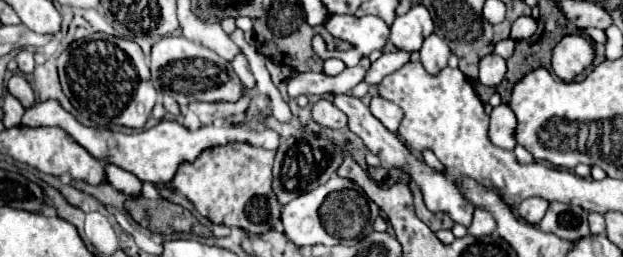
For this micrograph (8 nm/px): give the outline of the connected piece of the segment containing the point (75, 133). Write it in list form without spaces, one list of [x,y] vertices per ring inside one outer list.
[[[45,100],[37,102],[35,106],[27,108],[21,120],[23,126],[59,126],[67,134],[71,134],[81,146],[85,146],[95,158],[103,162],[113,162],[121,166],[123,170],[129,170],[135,174],[141,182],[153,182],[153,184],[167,184],[177,174],[179,166],[185,162],[195,162],[205,150],[213,146],[223,146],[229,142],[249,142],[253,146],[261,148],[277,148],[279,146],[279,134],[269,128],[247,128],[247,126],[203,126],[195,132],[185,128],[179,122],[173,120],[161,120],[153,128],[130,129],[130,134],[115,132],[108,127],[83,126],[79,120],[75,120],[57,100]]]

